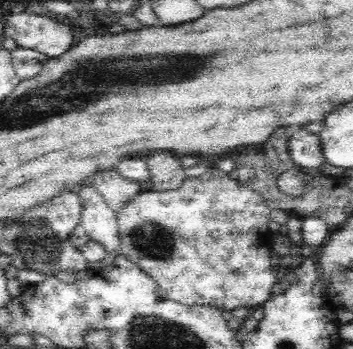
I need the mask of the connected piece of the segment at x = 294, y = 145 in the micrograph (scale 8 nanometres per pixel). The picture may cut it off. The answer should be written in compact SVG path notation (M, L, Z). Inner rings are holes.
M297 132L289 142L289 154L300 169L326 169L325 153L321 147L320 136L310 132Z

